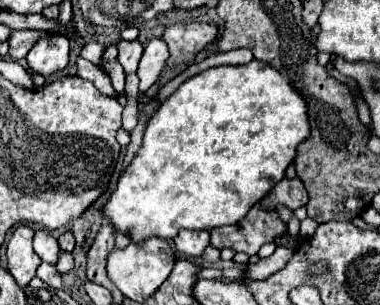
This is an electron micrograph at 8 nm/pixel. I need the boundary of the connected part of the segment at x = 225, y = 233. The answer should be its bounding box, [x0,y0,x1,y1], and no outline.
[212,204,286,254]

